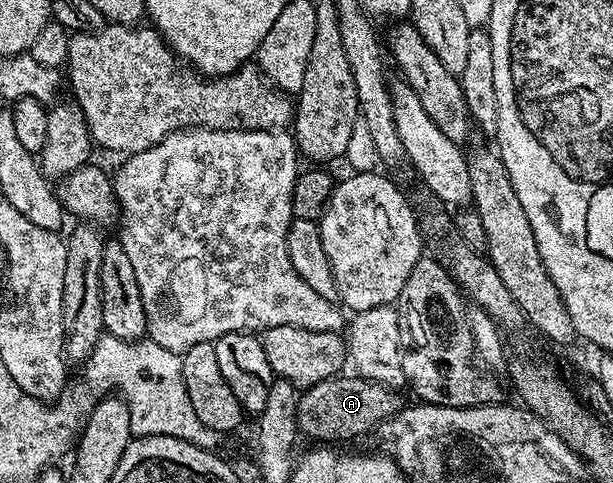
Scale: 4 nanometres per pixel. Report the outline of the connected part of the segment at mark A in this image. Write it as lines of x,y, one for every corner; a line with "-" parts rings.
340,375
330,377
313,387
299,393
299,406
295,412
295,424
298,432
312,437
315,443
335,443
331,441
347,441
350,437
359,437
362,433
370,434
378,429
382,421
389,420
399,412
400,394
394,389
386,389
361,376

